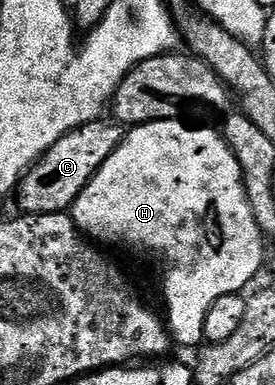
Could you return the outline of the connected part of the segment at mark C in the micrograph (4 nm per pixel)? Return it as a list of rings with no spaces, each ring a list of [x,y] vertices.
[[[117,122],[85,123],[82,127],[69,131],[52,149],[42,154],[41,159],[22,176],[16,188],[18,203],[27,215],[57,215],[71,210],[80,193],[92,181],[102,163],[112,157],[112,153],[122,143],[124,131]]]

